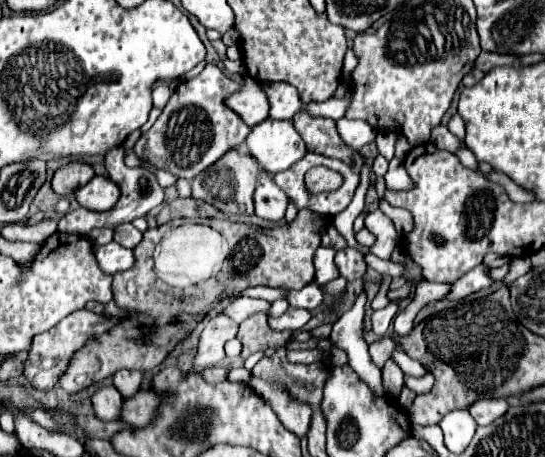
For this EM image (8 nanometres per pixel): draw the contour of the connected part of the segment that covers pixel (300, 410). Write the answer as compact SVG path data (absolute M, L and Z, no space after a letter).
M251 378L249 386L261 396L265 398L271 408L275 410L275 414L279 416L279 420L283 422L283 426L299 436L305 436L307 432L307 426L309 426L309 418L311 418L311 408L301 404L301 402L293 402L285 390L277 388L277 384L271 384L271 382L265 382L265 380L259 380L259 378Z

